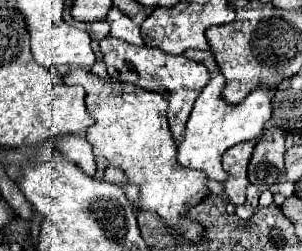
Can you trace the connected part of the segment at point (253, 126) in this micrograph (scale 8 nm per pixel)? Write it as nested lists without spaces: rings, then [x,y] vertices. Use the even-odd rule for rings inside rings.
[[[221,73],[213,75],[207,87],[201,91],[197,97],[193,111],[189,115],[189,121],[185,125],[185,133],[181,137],[181,143],[177,145],[177,161],[183,167],[203,171],[209,179],[215,179],[219,183],[227,181],[227,171],[221,167],[221,155],[241,143],[241,141],[251,141],[257,139],[263,133],[265,123],[271,119],[271,95],[269,89],[255,89],[253,93],[247,95],[247,99],[239,105],[229,105],[227,101],[221,99],[223,91],[223,77]]]

